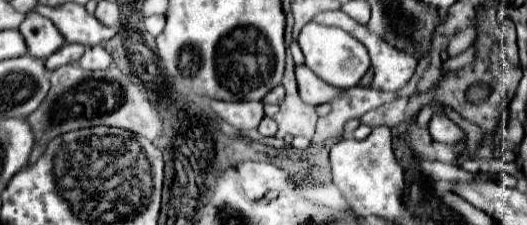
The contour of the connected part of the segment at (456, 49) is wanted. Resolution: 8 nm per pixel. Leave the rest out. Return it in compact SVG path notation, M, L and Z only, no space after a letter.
M474 26L456 34L449 42L447 51L449 57L454 57L465 51L476 38L476 30Z

